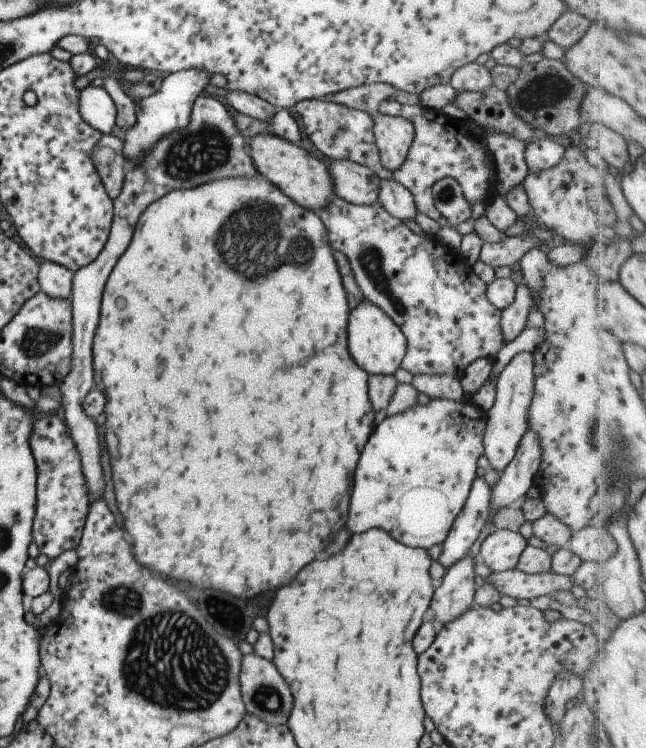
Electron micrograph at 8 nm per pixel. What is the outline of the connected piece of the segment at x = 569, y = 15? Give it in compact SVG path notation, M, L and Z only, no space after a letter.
M565 12L548 28L545 40L550 40L566 50L585 34L587 28L589 28L589 22L585 18L573 12Z

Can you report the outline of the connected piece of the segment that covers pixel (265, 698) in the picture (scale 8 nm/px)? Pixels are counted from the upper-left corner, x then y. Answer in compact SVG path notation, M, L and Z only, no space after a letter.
M257 654L241 655L241 670L239 670L239 692L247 714L259 718L265 724L271 726L281 726L287 720L289 708L291 708L291 694L287 690L287 684L283 682L283 678L277 672L272 662L267 662L263 658L259 658Z

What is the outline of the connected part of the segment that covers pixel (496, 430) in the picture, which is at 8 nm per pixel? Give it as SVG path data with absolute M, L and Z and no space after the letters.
M530 351L519 352L503 367L495 381L493 404L486 411L485 430L483 430L483 455L489 468L500 475L513 458L515 448L525 432L528 422L528 408L533 394L533 363Z

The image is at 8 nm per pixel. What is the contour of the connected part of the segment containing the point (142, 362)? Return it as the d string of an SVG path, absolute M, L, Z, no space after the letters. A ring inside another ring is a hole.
M259 174L251 178L212 180L189 190L171 190L147 205L139 215L125 254L121 254L103 286L99 320L91 342L93 380L96 388L101 388L105 394L105 442L111 442L109 452L111 458L115 458L111 460L113 474L121 478L119 474L129 470L125 466L135 462L133 452L137 452L139 442L151 446L147 450L155 452L153 456L159 456L161 466L165 468L165 496L147 498L131 496L129 492L123 496L123 490L119 490L117 496L119 512L125 518L137 518L137 522L125 520L123 526L133 541L131 554L139 566L147 566L175 580L187 580L193 586L201 584L201 588L215 588L237 598L249 598L289 582L297 570L311 562L325 548L329 538L345 526L353 468L374 427L375 412L366 391L368 374L355 366L345 352L349 306L343 286L331 286L331 280L335 280L333 260L323 223L315 212L295 204L282 190ZM295 244L297 254L287 254ZM323 260L329 262L325 270Z

